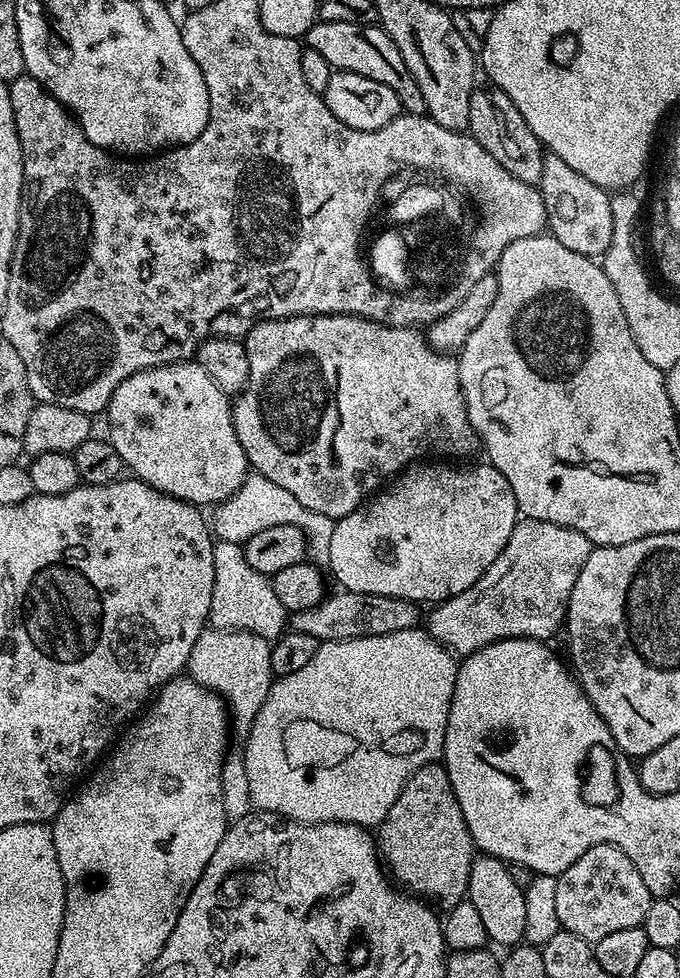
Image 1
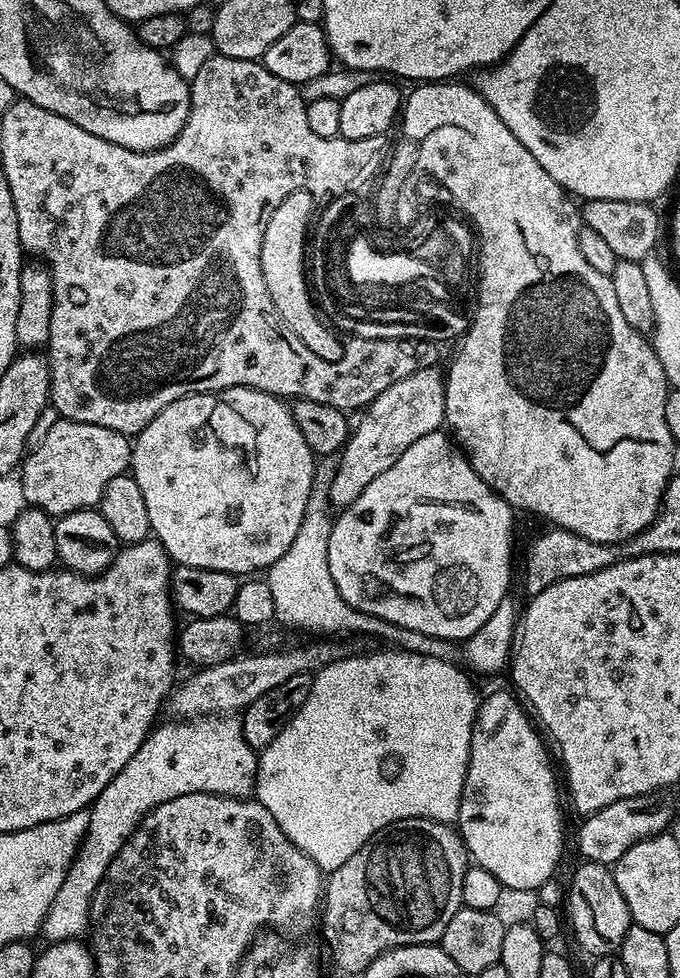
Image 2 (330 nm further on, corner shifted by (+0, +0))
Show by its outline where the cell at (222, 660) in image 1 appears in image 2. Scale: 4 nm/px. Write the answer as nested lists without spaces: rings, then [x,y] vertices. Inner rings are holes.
[[[217,714],[215,716],[198,716],[195,718],[184,718],[181,719],[179,722],[172,722],[176,724],[164,724],[161,723],[159,726],[153,727],[152,731],[149,732],[148,737],[142,742],[142,746],[138,750],[138,754],[134,754],[134,758],[130,758],[130,762],[126,762],[126,766],[122,766],[122,770],[118,770],[118,774],[114,779],[112,779],[109,784],[106,786],[106,790],[102,790],[102,794],[98,794],[98,798],[95,800],[92,805],[87,809],[88,813],[88,825],[86,826],[86,834],[84,835],[84,841],[80,844],[80,849],[76,851],[76,856],[72,860],[72,865],[70,866],[70,870],[66,874],[66,878],[62,878],[62,886],[58,886],[58,894],[54,894],[54,902],[50,902],[50,910],[46,914],[46,918],[44,919],[44,926],[42,929],[42,936],[45,936],[45,941],[51,942],[53,944],[57,944],[58,942],[62,942],[63,940],[74,940],[84,935],[89,931],[90,928],[90,913],[92,910],[92,899],[94,898],[94,894],[98,890],[98,882],[102,882],[102,878],[106,874],[106,870],[110,866],[110,862],[114,858],[114,854],[118,854],[118,850],[122,850],[122,846],[124,843],[128,841],[130,838],[130,834],[134,834],[134,830],[136,827],[140,825],[141,820],[144,819],[144,816],[150,811],[154,810],[158,806],[162,806],[162,802],[170,802],[170,798],[182,798],[182,794],[190,794],[191,792],[209,792],[210,794],[218,794],[219,796],[238,796],[241,798],[248,798],[253,795],[254,789],[256,787],[256,765],[258,763],[258,752],[257,749],[254,749],[250,746],[250,742],[246,742],[246,738],[244,737],[244,726],[241,720],[241,717],[236,714]]]

